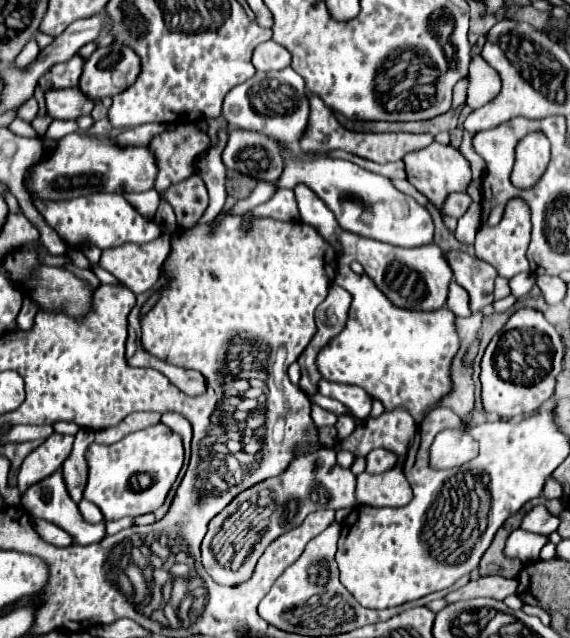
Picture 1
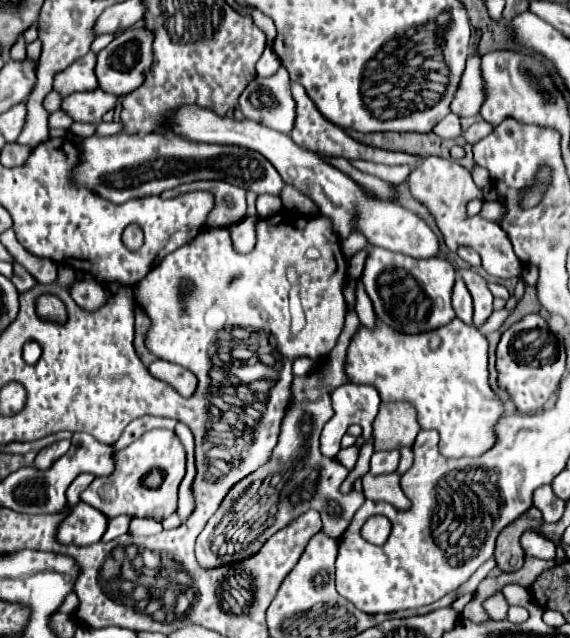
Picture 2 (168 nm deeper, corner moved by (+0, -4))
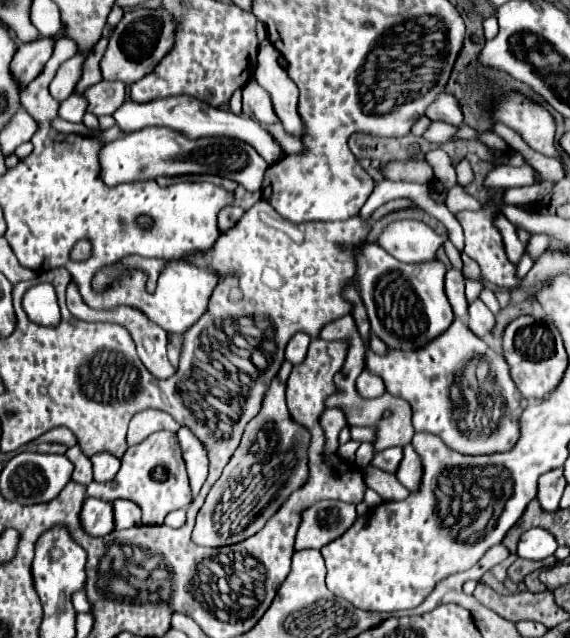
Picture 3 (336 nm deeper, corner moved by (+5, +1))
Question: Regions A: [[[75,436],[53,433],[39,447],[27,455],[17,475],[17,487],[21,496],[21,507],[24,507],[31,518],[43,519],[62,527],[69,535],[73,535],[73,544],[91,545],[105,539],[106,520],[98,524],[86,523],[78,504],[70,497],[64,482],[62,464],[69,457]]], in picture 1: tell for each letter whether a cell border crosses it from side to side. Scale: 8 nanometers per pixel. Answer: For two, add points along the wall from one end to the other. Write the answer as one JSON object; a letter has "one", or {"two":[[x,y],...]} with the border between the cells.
{"A":{"two":[[61,468],[31,483],[20,495]]}}

